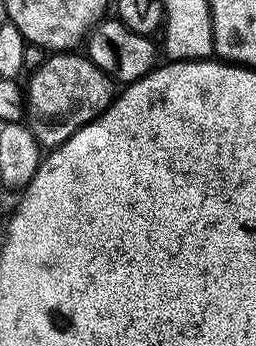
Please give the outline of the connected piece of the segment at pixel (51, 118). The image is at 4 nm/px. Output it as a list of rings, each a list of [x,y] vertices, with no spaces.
[[[58,51],[46,54],[43,63],[30,70],[27,79],[28,76],[29,84],[26,82],[23,87],[25,119],[29,131],[42,149],[52,149],[67,141],[67,137],[103,114],[115,98],[114,80],[81,53]]]

